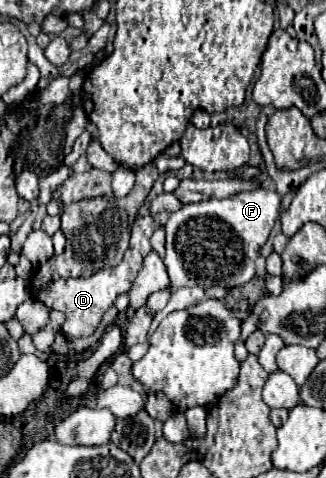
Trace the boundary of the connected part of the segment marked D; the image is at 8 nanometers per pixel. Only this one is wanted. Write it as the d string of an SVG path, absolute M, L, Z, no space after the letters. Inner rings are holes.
M138 217L132 225L132 233L130 233L130 247L128 251L124 253L124 259L112 267L112 269L102 269L98 273L94 273L92 277L84 279L84 277L78 277L78 279L56 279L48 285L44 285L42 290L35 292L35 297L46 307L50 309L60 309L66 313L66 323L64 323L64 333L68 337L88 337L94 333L96 325L102 321L102 315L104 311L114 303L114 299L120 295L120 293L128 293L132 283L134 283L134 277L136 273L140 271L142 267L142 259L150 253L150 235L154 233L156 229L156 223L152 221L152 217Z

